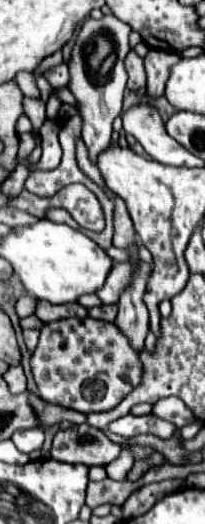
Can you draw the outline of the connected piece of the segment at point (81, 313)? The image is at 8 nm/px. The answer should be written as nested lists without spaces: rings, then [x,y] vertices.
[[[38,300],[34,314],[42,322],[52,322],[52,320],[68,318],[68,316],[84,318],[86,316],[86,308],[82,308],[80,304],[48,304],[46,300]]]

